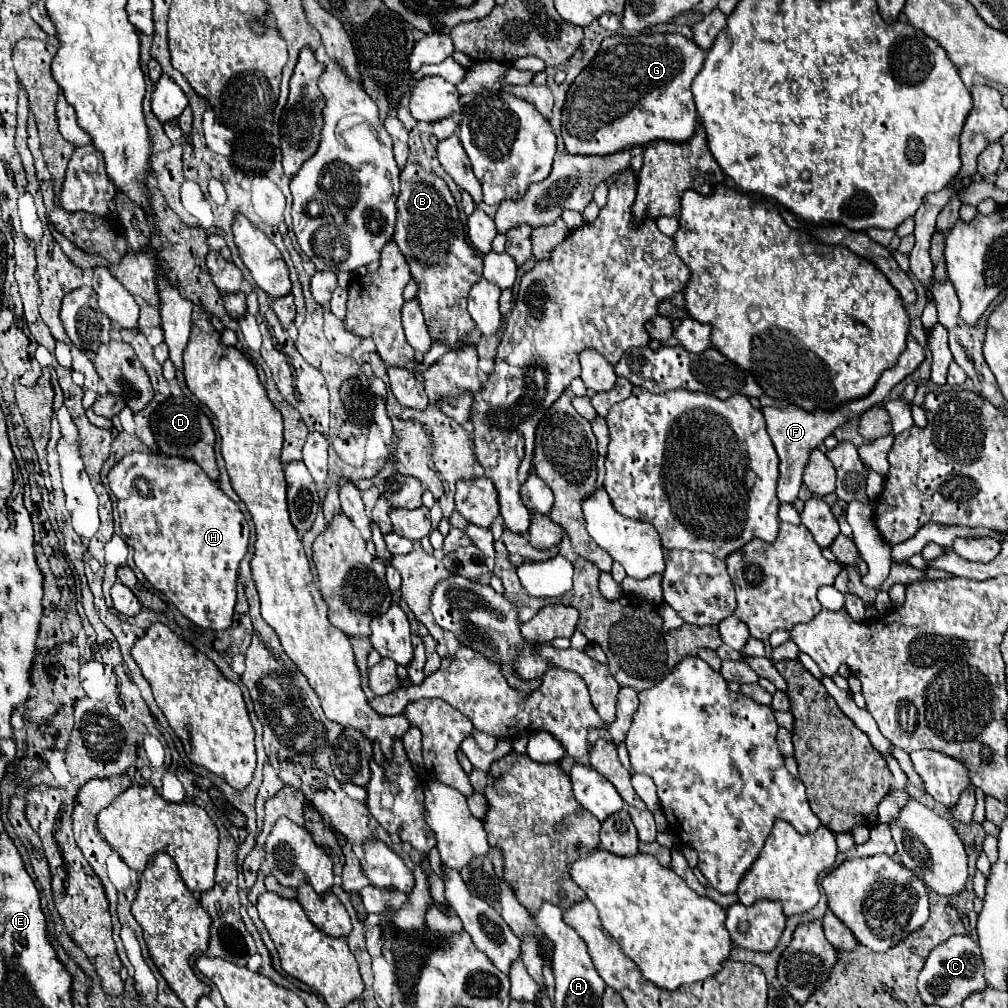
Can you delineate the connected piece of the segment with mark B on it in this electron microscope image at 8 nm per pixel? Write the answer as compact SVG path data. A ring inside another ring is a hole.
M407 164L401 170L401 192L397 198L397 224L395 224L393 240L397 242L403 256L407 258L407 264L411 266L411 276L419 286L417 298L421 302L421 310L431 338L439 342L447 342L453 348L461 348L459 338L463 338L475 326L467 312L467 292L483 276L483 256L465 238L465 230L453 194L447 188L445 180L439 178L435 172L423 170L417 164Z

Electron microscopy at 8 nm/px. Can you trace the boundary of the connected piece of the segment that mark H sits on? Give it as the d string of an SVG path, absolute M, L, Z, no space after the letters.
M127 454L125 458L121 458L111 470L107 473L108 492L110 495L114 495L117 501L117 510L119 510L119 520L121 520L121 535L115 534L113 536L121 536L125 542L129 552L133 551L133 562L135 566L143 572L143 576L149 580L149 584L163 592L173 604L175 608L187 616L191 622L195 622L197 626L201 628L211 628L215 630L213 626L223 626L223 628L217 628L217 630L225 630L225 626L229 628L231 626L231 616L233 616L233 608L235 608L235 584L237 584L237 572L239 572L239 562L243 560L243 556L247 554L247 542L249 542L249 526L247 526L247 520L243 518L239 506L227 498L227 494L217 486L217 482L213 482L193 460L187 460L187 458L171 458L171 456L163 456L163 454Z

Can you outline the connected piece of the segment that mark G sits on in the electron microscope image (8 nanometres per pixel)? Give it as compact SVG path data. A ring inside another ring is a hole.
M679 32L653 34L653 36L609 36L601 42L595 58L581 70L567 92L563 106L561 136L565 152L569 154L613 154L633 146L645 146L653 140L685 142L697 128L697 112L691 94L691 82L703 68L705 52Z

